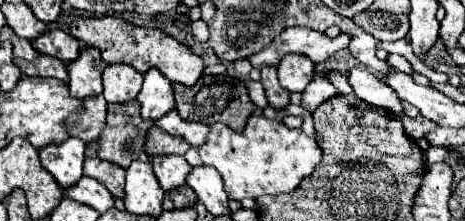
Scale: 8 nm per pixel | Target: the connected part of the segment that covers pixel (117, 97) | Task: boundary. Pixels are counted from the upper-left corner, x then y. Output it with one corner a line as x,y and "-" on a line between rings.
106,66
104,74
104,92
102,96
110,104
126,104
130,100
136,100
140,88
142,88
142,74
136,74
136,70
128,66

